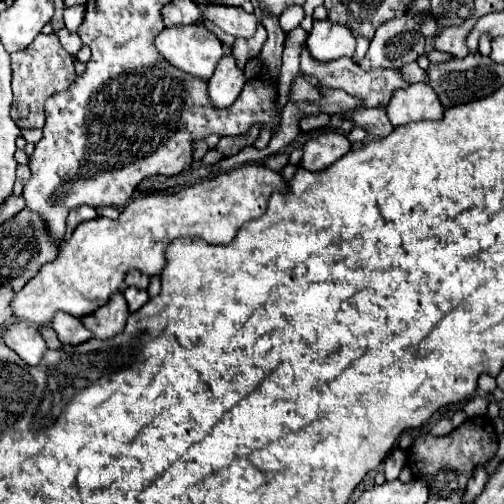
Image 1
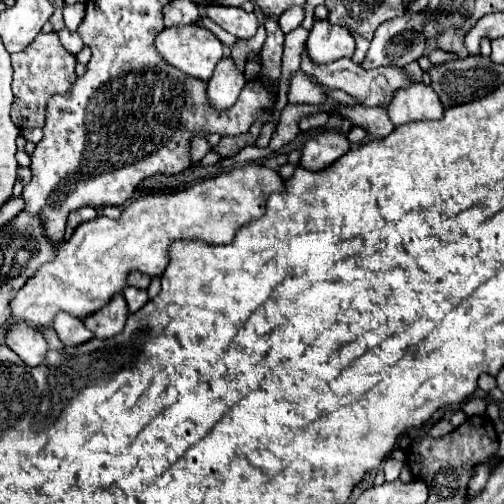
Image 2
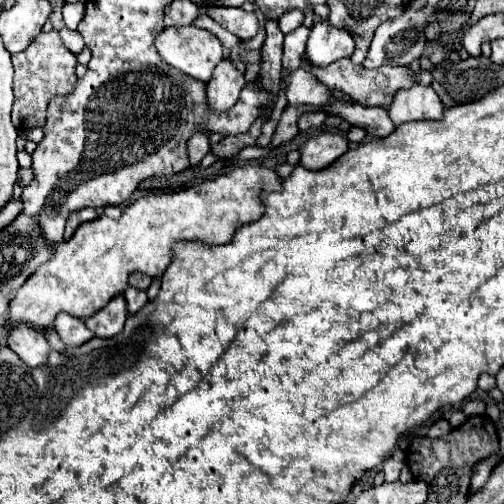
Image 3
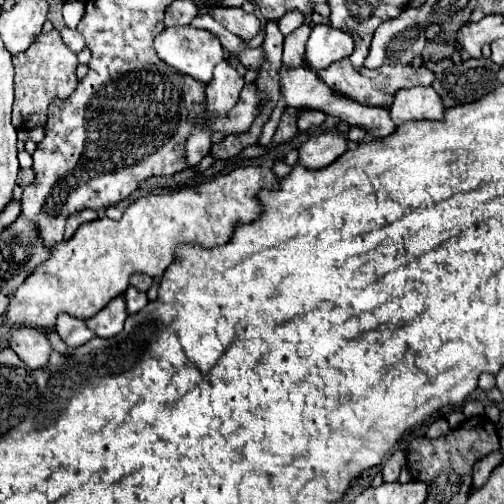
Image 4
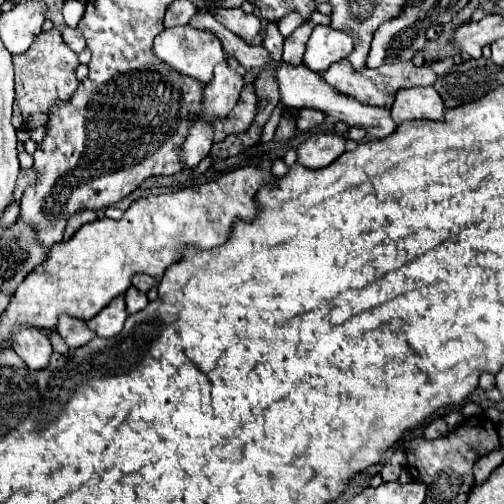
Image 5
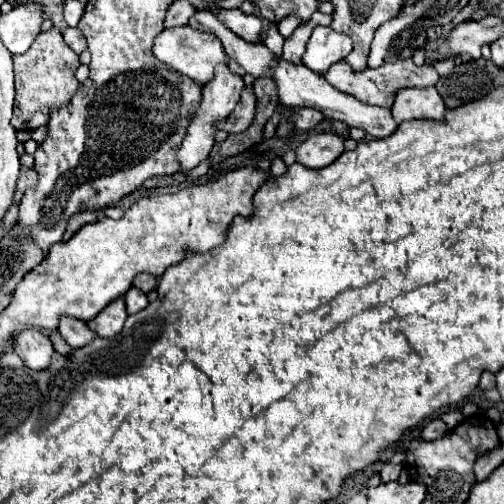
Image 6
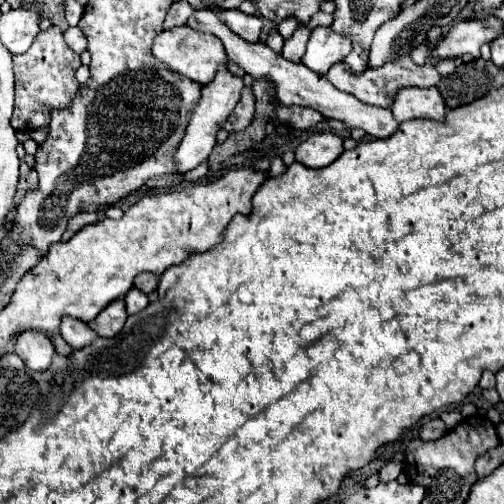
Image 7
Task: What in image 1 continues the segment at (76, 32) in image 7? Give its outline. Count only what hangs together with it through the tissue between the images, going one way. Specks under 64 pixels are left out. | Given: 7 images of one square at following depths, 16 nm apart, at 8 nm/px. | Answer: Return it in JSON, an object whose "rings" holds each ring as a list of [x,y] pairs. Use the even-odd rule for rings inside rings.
{"rings":[[[62,28],[62,30],[56,32],[56,36],[58,36],[62,48],[64,48],[68,54],[72,54],[72,56],[78,54],[78,50],[80,50],[80,46],[82,46],[82,40],[80,40],[80,36],[78,36],[76,32],[68,32],[66,28]]]}

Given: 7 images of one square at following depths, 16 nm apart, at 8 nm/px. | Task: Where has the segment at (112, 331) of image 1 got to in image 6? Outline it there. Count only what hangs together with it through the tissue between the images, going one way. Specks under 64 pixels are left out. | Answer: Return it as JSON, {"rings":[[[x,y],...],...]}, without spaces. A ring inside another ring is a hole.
{"rings":[[[124,298],[112,300],[112,304],[108,304],[94,320],[88,322],[88,326],[90,326],[100,338],[112,338],[112,336],[120,334],[126,316],[128,316],[128,314],[126,314],[126,306],[124,306]]]}

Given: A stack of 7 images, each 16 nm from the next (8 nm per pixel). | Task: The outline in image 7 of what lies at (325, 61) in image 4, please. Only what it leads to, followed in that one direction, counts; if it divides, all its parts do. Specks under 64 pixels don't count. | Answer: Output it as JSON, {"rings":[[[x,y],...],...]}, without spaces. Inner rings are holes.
{"rings":[[[318,26],[312,30],[312,36],[308,40],[302,62],[310,70],[324,76],[328,72],[328,68],[332,64],[344,60],[350,50],[352,50],[352,42],[348,36],[342,36],[342,34],[334,32],[332,28]]]}

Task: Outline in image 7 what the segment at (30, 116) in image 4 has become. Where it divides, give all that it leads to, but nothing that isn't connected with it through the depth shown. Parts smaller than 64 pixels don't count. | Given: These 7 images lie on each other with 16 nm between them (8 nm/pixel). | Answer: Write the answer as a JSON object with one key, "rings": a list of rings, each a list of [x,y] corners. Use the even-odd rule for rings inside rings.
{"rings":[[[52,26],[46,32],[40,32],[30,46],[28,52],[12,56],[14,58],[14,74],[16,74],[16,100],[14,100],[14,116],[12,126],[16,130],[32,132],[40,126],[48,126],[50,112],[54,108],[64,108],[76,96],[80,84],[76,80],[76,70],[80,68],[80,56],[68,48],[64,42],[62,30]]]}

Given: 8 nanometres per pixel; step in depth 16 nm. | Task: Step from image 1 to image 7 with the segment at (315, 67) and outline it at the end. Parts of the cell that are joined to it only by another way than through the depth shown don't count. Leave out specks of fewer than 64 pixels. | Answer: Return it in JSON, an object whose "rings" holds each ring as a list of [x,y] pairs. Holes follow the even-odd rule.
{"rings":[[[400,58],[394,62],[388,62],[380,68],[366,68],[362,74],[354,74],[348,70],[348,66],[344,62],[334,64],[328,74],[324,76],[326,80],[330,80],[330,84],[334,84],[338,90],[348,92],[352,96],[356,96],[360,102],[364,104],[372,104],[372,106],[382,106],[382,108],[392,108],[394,104],[394,96],[398,88],[408,88],[408,86],[436,86],[440,82],[440,74],[436,72],[434,66],[416,66],[410,58]]]}

